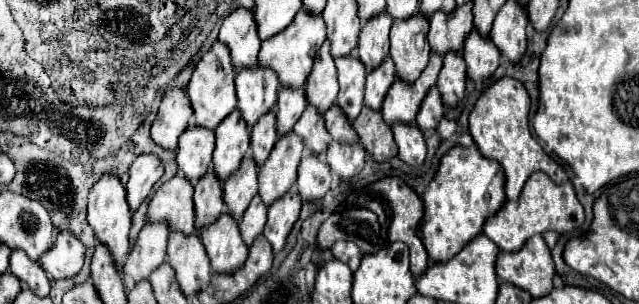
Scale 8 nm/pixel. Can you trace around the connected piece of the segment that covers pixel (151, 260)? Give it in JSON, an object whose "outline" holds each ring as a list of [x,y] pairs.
{"outline":[[[144,224],[144,228],[138,234],[134,250],[128,254],[124,274],[134,282],[148,280],[150,274],[166,258],[168,234],[170,230],[166,228],[166,224]]]}

